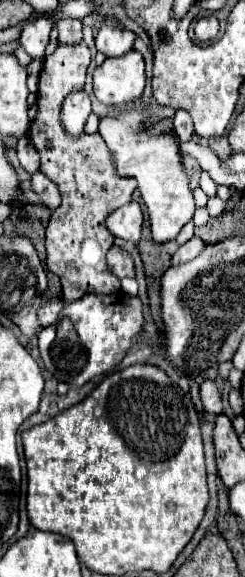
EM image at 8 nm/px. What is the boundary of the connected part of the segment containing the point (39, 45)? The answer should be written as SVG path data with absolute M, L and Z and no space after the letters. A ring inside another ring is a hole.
M42 17L38 21L34 21L32 25L26 25L22 35L20 35L20 45L26 49L26 53L32 57L32 59L40 59L44 61L44 53L46 53L46 45L48 45L48 35L52 31L56 21L48 21L48 17Z

